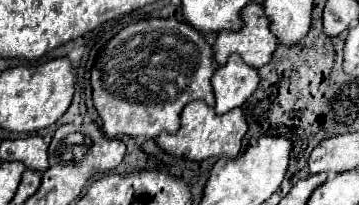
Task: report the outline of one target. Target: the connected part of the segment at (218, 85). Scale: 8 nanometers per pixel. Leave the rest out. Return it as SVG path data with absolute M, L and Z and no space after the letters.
M233 55L223 67L217 67L213 77L213 91L215 91L215 113L223 115L235 107L241 107L251 93L257 89L259 75L257 69L245 65L241 57Z

